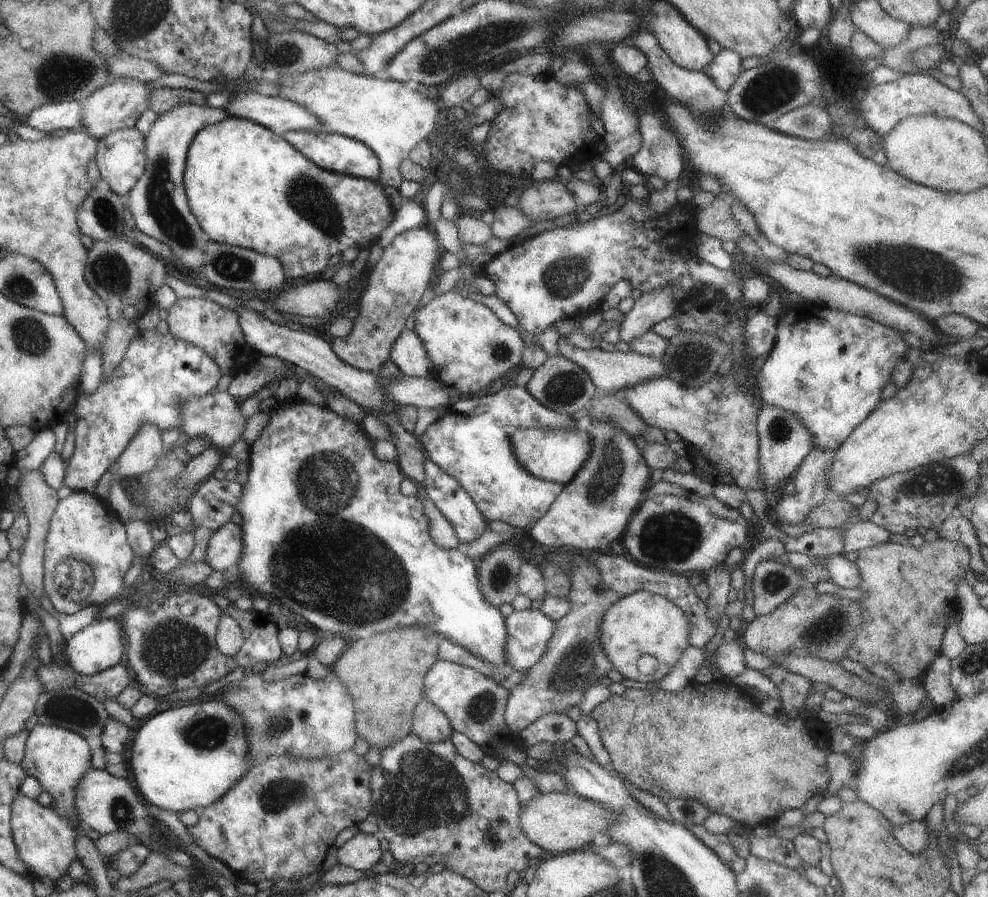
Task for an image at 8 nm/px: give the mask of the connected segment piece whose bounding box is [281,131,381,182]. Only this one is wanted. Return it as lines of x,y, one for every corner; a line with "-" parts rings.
284,131
281,136
308,160
324,170
377,182
379,180
381,171
379,158
370,148
356,139
338,133
317,133
312,131

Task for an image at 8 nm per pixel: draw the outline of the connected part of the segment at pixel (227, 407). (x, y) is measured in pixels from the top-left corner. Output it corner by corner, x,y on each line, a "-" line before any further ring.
214,392
204,396
188,397
179,408
181,430
191,438
205,438
212,447
226,448
238,441
250,416
241,412
233,396
225,392

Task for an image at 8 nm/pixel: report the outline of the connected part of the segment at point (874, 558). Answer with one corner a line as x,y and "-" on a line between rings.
938,538
932,542
924,540
919,547
888,541
860,549
855,562
861,576
858,588
866,592
866,596
860,600
860,606
864,608
864,624
856,631
847,657
860,662
866,668
878,663
887,664
901,676
902,680
914,682
922,677
929,664
941,654
942,639
949,625
949,616
959,609
956,589
960,580
965,580
966,572
970,569
968,550
964,543
950,538

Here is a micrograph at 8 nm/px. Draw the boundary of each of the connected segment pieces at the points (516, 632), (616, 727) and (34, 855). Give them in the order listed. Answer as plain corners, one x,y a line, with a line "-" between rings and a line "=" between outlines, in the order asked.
516,608
505,618
505,661
513,670
527,671
548,646
555,621
540,609
=
714,678
709,683
692,682
686,685
684,690
677,693
667,693
660,689
628,689
622,695
612,695
607,701
599,704
592,710
591,715
596,719
601,734
601,741
610,756
612,768
624,776
629,783
636,785
643,791
651,792
653,795
662,797
666,802
669,798
685,798
700,801
713,813
726,815
732,820
739,822
742,826
764,825
771,821
778,813
788,809
800,809
808,798
822,796
826,798
829,785
829,770
827,760
832,751
826,746
820,746
818,738
804,725
806,714
792,718
783,712
767,715
760,711
759,702
751,695
746,694
743,689
730,680
=
18,792
11,806
11,831
20,860
23,860
34,874
45,878
66,877
67,868
76,857
75,827
61,817
52,806
41,806
36,799

